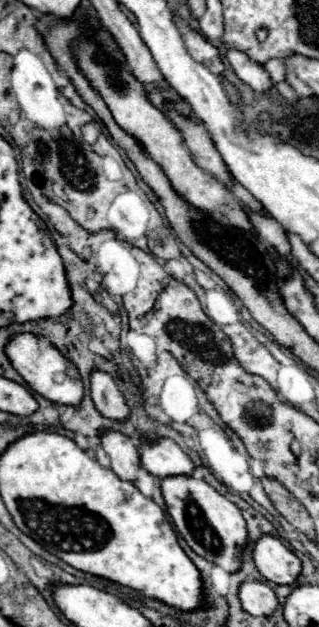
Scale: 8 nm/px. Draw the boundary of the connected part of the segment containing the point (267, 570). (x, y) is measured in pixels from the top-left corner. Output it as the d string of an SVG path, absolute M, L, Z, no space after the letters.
M262 536L256 542L254 562L260 574L274 584L294 586L302 574L300 558L274 536Z

